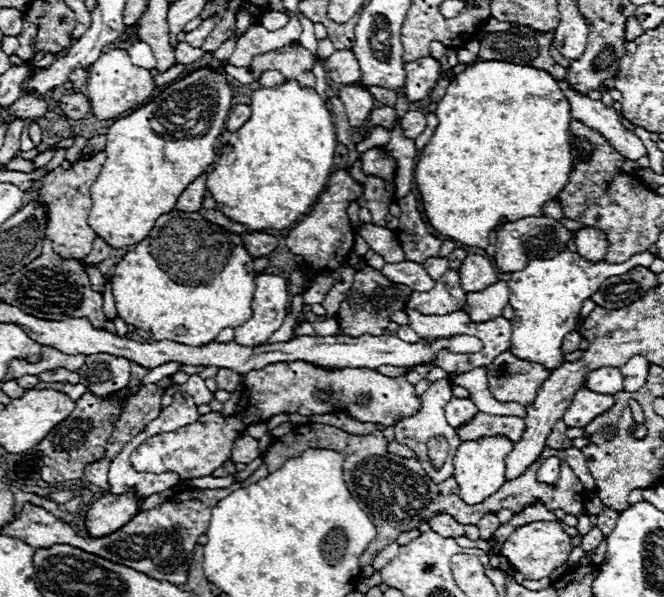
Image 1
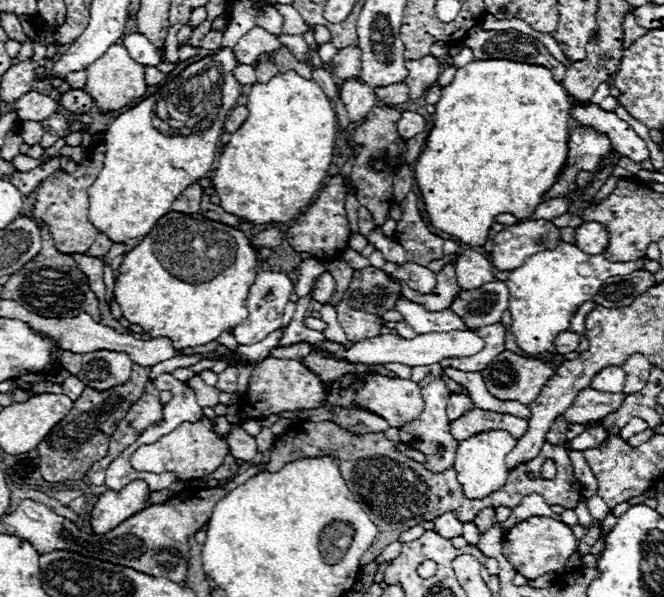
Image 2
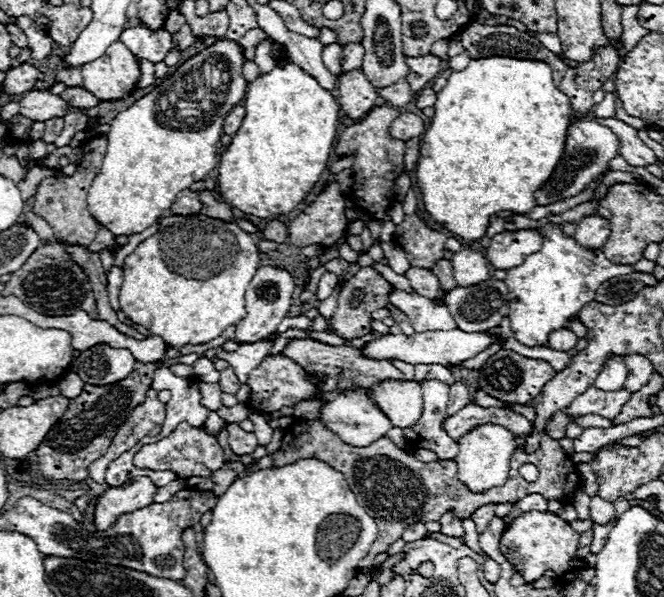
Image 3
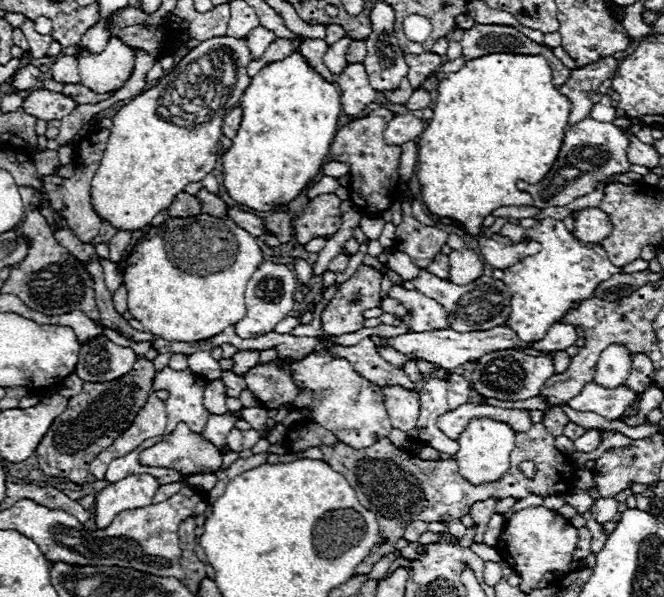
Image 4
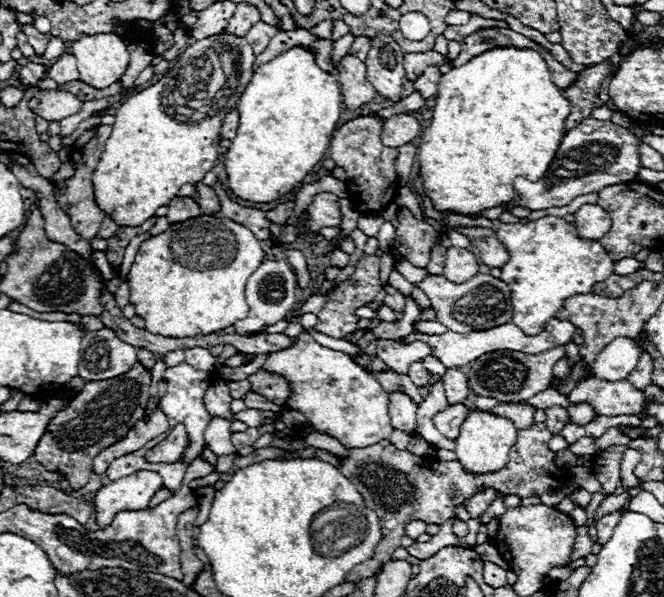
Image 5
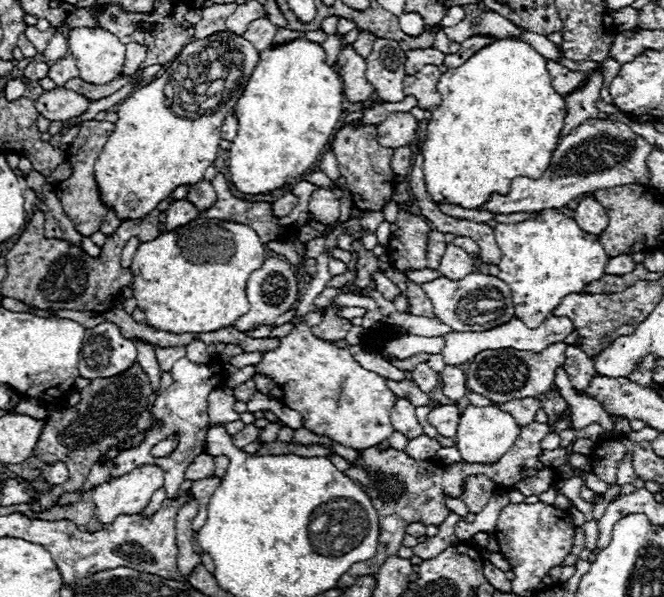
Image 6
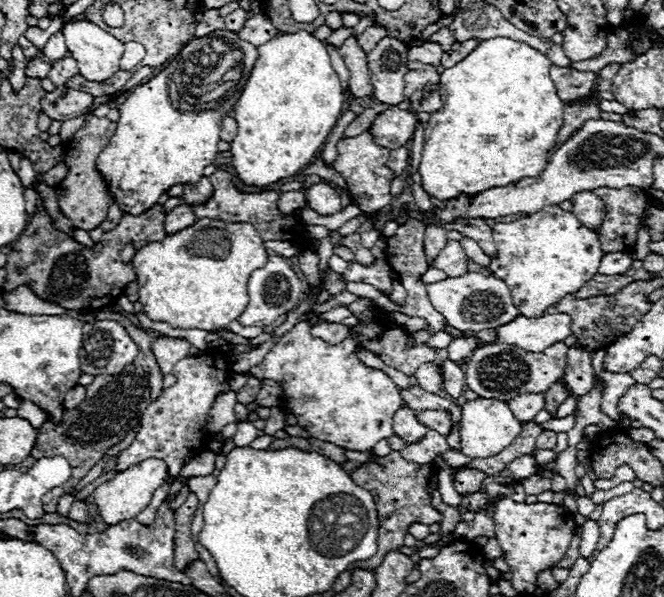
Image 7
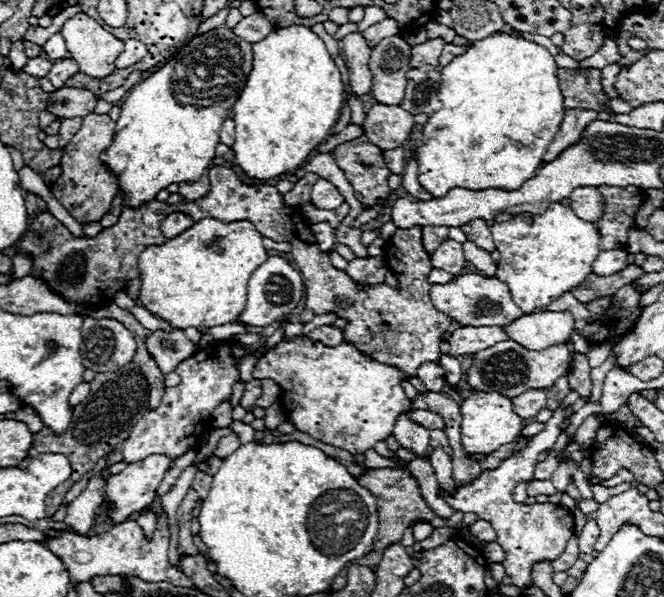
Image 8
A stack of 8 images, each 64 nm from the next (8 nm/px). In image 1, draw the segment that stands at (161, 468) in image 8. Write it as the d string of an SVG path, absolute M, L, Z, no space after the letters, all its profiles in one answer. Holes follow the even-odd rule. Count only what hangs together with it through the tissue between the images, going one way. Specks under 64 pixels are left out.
M104 492L86 512L86 530L92 538L108 536L116 530L120 530L128 520L132 520L136 510L136 498L134 492L114 496L110 492Z

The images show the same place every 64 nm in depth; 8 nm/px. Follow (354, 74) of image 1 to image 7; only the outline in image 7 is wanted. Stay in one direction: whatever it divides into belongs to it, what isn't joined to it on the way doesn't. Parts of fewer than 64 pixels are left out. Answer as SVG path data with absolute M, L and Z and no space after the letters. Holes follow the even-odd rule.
M370 26L370 28L366 28L366 30L358 36L358 44L360 44L360 48L368 54L368 52L372 52L372 48L376 46L376 42L382 40L384 36L386 36L386 30L384 30L384 28L380 28L380 26Z

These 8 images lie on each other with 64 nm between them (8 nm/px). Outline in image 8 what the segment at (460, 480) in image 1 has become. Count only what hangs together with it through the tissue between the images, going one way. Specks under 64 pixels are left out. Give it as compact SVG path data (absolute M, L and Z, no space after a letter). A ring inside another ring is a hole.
M472 390L472 396L460 404L462 412L462 444L468 454L492 454L502 444L510 444L524 428L522 418L512 410L512 402L500 394Z

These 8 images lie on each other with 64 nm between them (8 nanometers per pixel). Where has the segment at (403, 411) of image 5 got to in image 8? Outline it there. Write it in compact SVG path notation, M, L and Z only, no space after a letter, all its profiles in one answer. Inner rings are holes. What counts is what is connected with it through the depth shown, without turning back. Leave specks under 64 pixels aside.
M402 412L402 414L396 418L394 436L396 436L396 440L400 442L402 448L414 450L416 454L424 454L426 448L428 448L428 440L430 440L428 428L420 426L420 424L416 424L416 422L412 422L410 416L408 416L408 412Z

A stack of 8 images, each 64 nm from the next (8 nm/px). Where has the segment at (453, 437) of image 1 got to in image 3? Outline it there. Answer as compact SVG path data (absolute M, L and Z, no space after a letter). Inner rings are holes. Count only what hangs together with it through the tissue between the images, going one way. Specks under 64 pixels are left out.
M430 380L422 384L422 396L422 416L414 426L402 430L404 438L408 438L408 442L416 448L432 450L438 456L438 460L454 460L458 454L458 442L452 440L442 428L444 420L448 418L448 384L440 380Z

